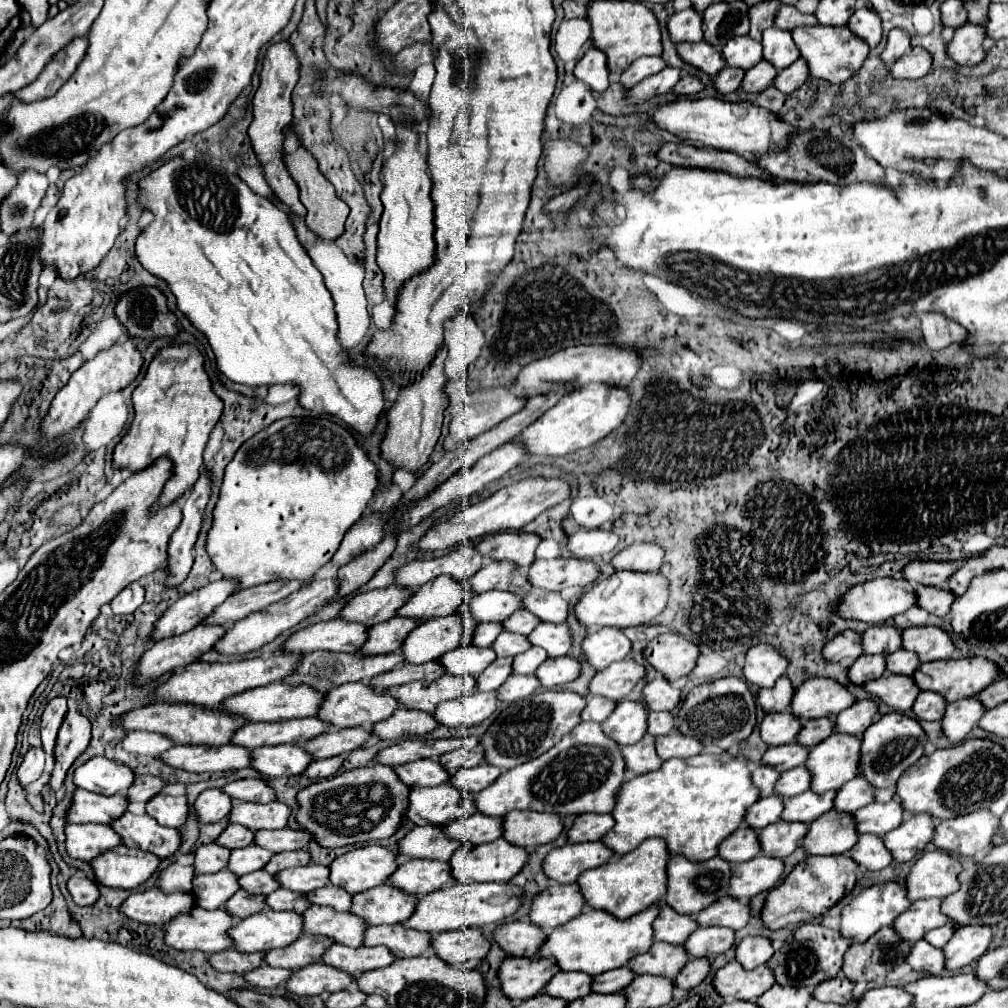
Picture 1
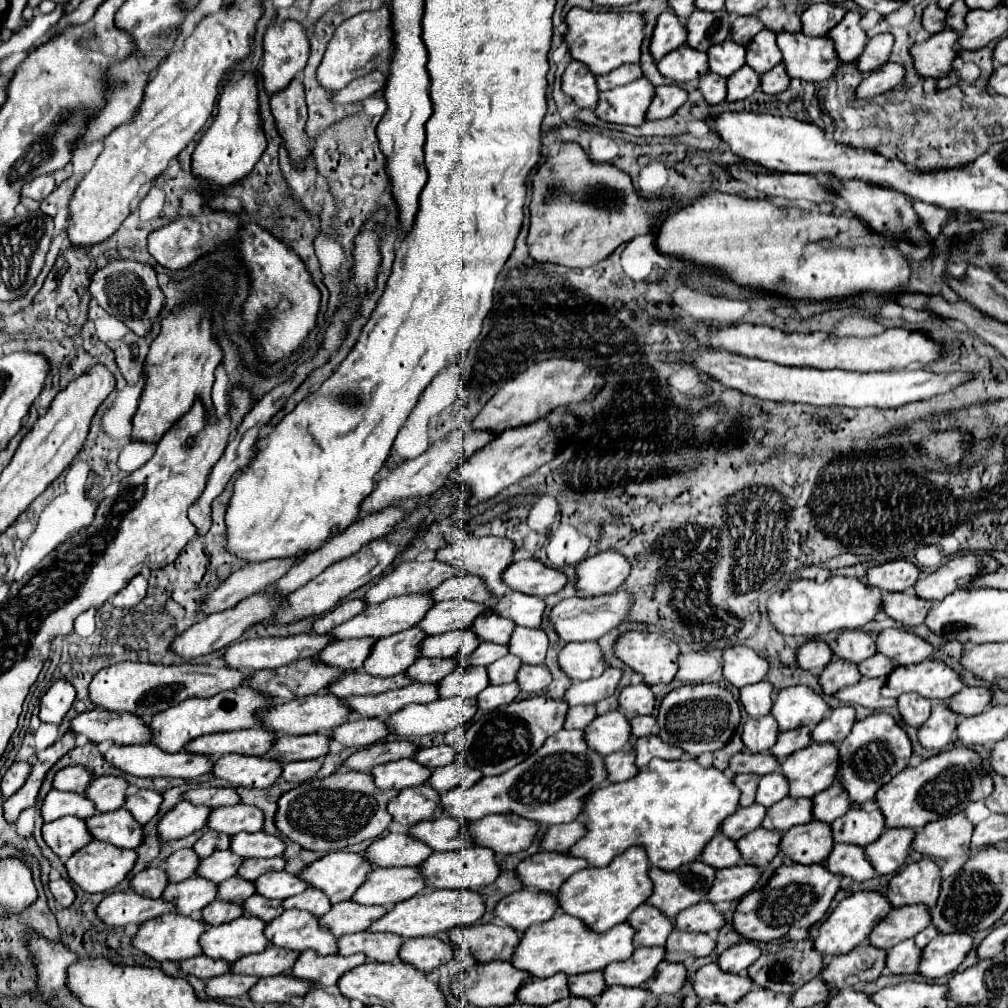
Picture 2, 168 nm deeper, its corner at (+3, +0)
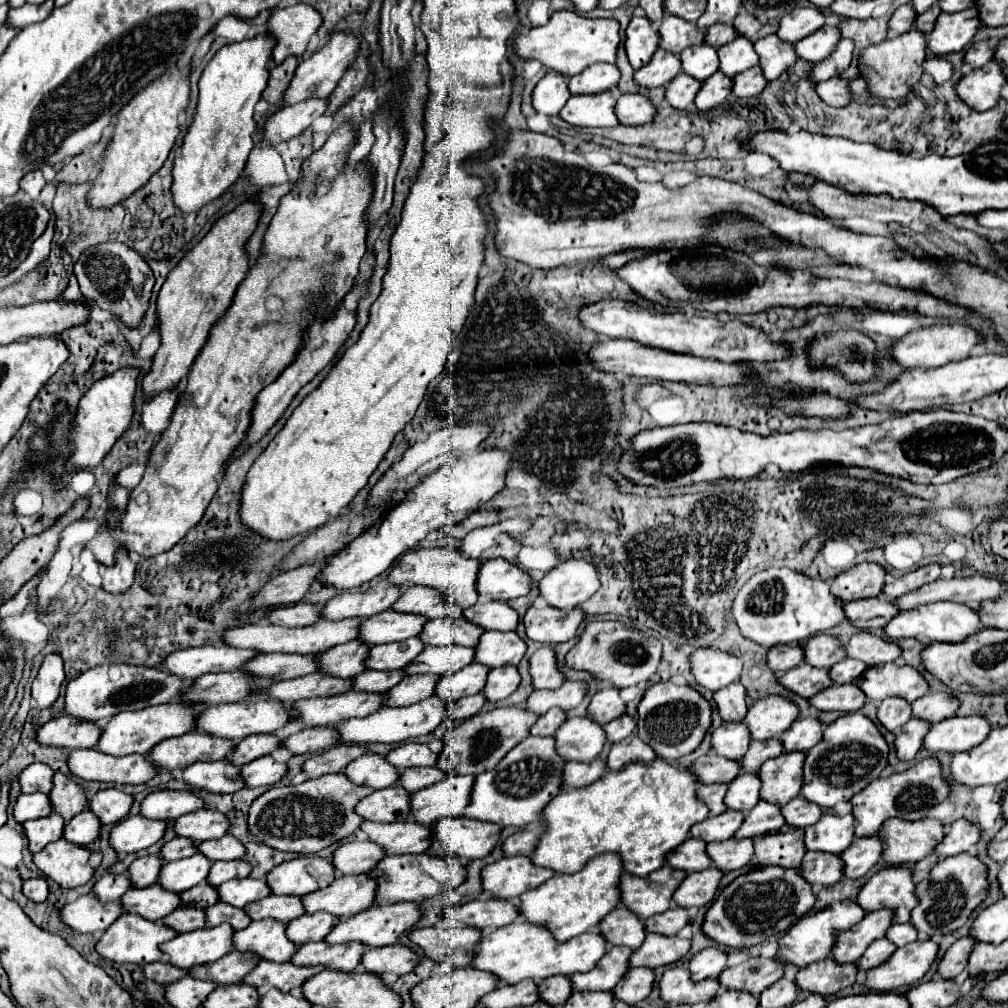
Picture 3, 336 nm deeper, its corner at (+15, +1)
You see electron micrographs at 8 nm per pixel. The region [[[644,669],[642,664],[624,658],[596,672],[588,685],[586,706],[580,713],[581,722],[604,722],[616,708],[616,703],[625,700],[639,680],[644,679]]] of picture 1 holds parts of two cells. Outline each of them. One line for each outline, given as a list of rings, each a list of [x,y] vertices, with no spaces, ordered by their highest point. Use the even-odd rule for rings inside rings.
[[[630,658],[612,663],[612,666],[596,672],[592,677],[588,685],[587,697],[598,696],[611,699],[615,703],[625,700],[639,680],[644,679],[644,669],[642,664]]]
[[[598,696],[587,697],[586,706],[580,713],[581,722],[593,721],[602,723],[616,708],[616,703],[611,699]]]

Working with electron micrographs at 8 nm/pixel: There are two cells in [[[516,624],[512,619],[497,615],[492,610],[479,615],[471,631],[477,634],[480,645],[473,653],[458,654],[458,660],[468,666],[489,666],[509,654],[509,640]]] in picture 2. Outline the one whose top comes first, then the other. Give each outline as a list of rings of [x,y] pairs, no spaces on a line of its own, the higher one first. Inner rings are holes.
[[[490,610],[490,612],[479,615],[470,629],[477,634],[480,642],[487,641],[502,645],[509,644],[515,627],[516,624],[512,619],[497,615],[497,613]]]
[[[482,641],[470,655],[458,654],[458,660],[468,666],[489,666],[508,654],[508,644],[498,645],[498,643]]]

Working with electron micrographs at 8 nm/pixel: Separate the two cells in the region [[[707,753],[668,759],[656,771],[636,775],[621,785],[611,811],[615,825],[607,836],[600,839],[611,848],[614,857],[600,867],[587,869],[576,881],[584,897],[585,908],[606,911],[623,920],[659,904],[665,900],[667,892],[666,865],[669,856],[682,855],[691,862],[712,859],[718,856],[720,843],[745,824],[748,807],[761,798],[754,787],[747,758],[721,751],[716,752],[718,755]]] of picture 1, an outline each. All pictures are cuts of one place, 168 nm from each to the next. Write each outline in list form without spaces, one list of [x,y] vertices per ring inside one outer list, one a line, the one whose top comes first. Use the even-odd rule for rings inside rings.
[[[721,751],[716,752],[718,755],[707,753],[668,759],[663,761],[656,771],[636,775],[621,785],[611,811],[615,825],[608,831],[607,836],[600,839],[611,848],[615,858],[636,850],[636,847],[649,838],[665,841],[669,856],[682,855],[691,862],[707,861],[718,856],[720,843],[727,839],[728,835],[732,835],[740,825],[745,824],[748,807],[761,797],[758,789],[754,787],[747,758]]]
[[[649,838],[621,857],[613,857],[595,869],[579,875],[576,884],[584,897],[585,908],[606,911],[616,919],[629,919],[632,915],[665,900],[667,892],[666,865],[669,853],[665,841]]]

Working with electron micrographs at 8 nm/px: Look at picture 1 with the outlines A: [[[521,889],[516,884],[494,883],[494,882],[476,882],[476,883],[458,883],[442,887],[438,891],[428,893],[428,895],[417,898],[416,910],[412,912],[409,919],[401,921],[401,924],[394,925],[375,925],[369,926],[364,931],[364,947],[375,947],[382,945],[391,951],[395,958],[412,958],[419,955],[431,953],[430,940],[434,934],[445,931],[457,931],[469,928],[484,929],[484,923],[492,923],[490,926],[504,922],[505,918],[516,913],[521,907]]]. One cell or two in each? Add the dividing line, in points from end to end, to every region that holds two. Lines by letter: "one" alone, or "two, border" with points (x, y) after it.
A: two, border (401, 925), (424, 930), (432, 936)

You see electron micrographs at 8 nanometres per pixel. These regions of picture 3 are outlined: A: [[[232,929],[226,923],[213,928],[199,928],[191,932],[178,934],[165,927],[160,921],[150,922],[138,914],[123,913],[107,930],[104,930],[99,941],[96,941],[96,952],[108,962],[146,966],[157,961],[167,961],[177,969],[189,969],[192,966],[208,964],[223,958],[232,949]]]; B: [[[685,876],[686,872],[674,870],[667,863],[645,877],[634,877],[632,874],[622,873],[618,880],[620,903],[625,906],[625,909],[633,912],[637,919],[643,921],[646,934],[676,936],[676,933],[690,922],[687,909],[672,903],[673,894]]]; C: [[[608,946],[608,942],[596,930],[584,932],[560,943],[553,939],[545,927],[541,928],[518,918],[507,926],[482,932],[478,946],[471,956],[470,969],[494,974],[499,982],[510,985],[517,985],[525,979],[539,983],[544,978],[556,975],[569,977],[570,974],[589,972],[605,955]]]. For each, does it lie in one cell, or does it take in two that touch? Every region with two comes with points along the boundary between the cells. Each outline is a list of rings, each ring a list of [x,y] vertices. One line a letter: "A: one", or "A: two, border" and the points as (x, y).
A: two, border (178, 935), (170, 937), (159, 946), (163, 959)
B: two, border (672, 904), (657, 913), (643, 921)
C: one

